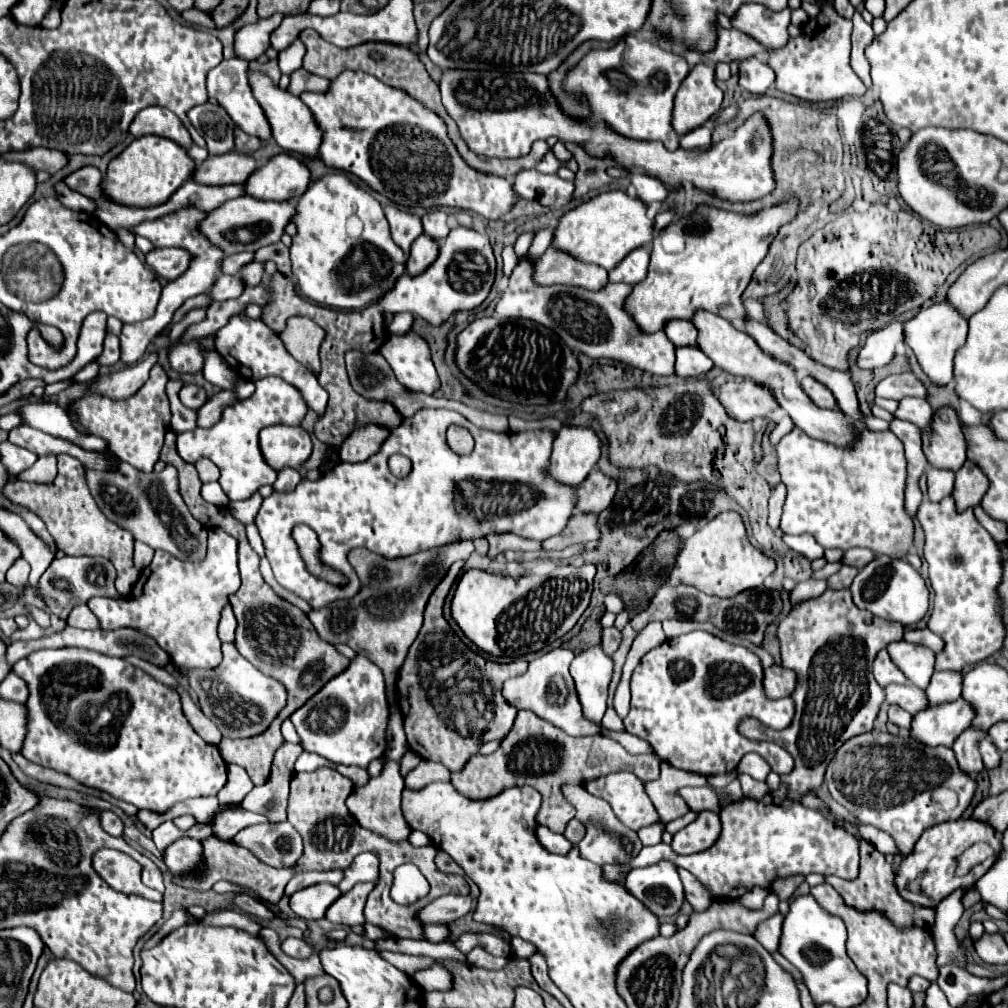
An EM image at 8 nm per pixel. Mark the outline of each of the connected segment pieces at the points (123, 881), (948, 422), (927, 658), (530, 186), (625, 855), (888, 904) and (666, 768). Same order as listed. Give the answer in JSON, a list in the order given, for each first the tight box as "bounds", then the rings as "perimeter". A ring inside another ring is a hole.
[{"bounds":[94,850,162,902],"perimeter":[[[98,850],[94,854],[94,870],[118,892],[124,894],[144,894],[148,900],[162,902],[162,892],[156,892],[142,884],[140,880],[140,864],[134,862],[124,852],[116,850]]]},{"bounds":[922,406,966,470],"perimeter":[[[946,406],[940,408],[930,424],[922,430],[922,444],[928,462],[934,468],[960,470],[966,460],[966,436],[964,422],[958,418],[956,410]]]},{"bounds":[888,640,934,688],"perimeter":[[[906,640],[888,644],[892,662],[906,674],[906,678],[918,686],[926,688],[934,674],[934,652],[926,646],[916,646]]]},{"bounds":[514,170,574,206],"perimeter":[[[524,170],[514,180],[514,192],[524,200],[538,200],[542,206],[552,206],[556,198],[570,198],[574,184],[556,174],[542,174],[538,170]]]},{"bounds":[564,786,642,866],"perimeter":[[[566,786],[564,788],[564,796],[568,798],[568,802],[574,804],[576,818],[586,826],[586,836],[578,844],[578,850],[580,850],[582,858],[588,858],[590,862],[596,862],[598,866],[628,864],[640,852],[642,842],[638,840],[636,832],[628,830],[624,824],[620,824],[614,818],[614,812],[608,806],[608,802],[604,802],[602,798],[596,798],[592,794],[588,794],[588,790],[584,790],[582,786]]]},{"bounds":[828,840,934,926],"perimeter":[[[860,840],[860,876],[852,882],[842,882],[836,876],[828,878],[828,884],[832,884],[836,890],[840,890],[840,896],[854,908],[858,910],[878,910],[882,914],[888,914],[888,918],[892,922],[896,922],[896,926],[932,926],[934,924],[934,912],[930,908],[920,908],[920,906],[912,906],[908,900],[900,898],[900,892],[896,890],[894,878],[896,878],[896,870],[892,864],[886,862],[884,854],[880,854],[872,844]]]},{"bounds":[645,762,706,823],"perimeter":[[[662,762],[659,779],[645,785],[645,790],[660,819],[669,823],[684,816],[690,810],[688,804],[684,802],[684,798],[678,794],[678,790],[684,786],[704,786],[704,784],[706,784],[704,776],[678,770],[678,768],[672,768],[668,762]]]}]

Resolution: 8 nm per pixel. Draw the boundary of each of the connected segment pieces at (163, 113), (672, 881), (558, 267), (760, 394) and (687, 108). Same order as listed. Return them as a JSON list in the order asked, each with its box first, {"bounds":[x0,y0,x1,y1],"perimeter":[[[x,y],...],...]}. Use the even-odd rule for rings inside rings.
[{"bounds":[130,106,192,148],"perimeter":[[[148,106],[148,108],[140,110],[140,114],[136,114],[136,118],[132,120],[130,132],[136,138],[146,136],[146,134],[164,136],[164,138],[178,142],[184,148],[188,148],[192,142],[188,130],[182,126],[182,122],[176,118],[176,114],[172,114],[170,110],[164,110],[162,106],[158,106],[158,108]]]},{"bounds":[626,862,684,918],"perimeter":[[[658,862],[646,868],[636,868],[626,876],[626,888],[642,902],[648,904],[648,908],[658,916],[658,918],[670,918],[674,916],[680,906],[684,904],[684,886],[680,882],[678,866],[674,862]]]},{"bounds":[534,248,608,290],"perimeter":[[[548,248],[536,260],[536,266],[534,278],[540,284],[578,284],[590,290],[598,290],[608,284],[608,272],[602,266],[580,262],[568,252],[556,248]]]},{"bounds":[716,382,778,422],"perimeter":[[[726,382],[724,386],[716,386],[716,396],[726,408],[726,412],[742,422],[766,418],[774,408],[778,408],[776,398],[772,398],[772,390],[766,386],[756,386],[756,382]]]},{"bounds":[674,62,722,136],"perimeter":[[[698,62],[684,78],[674,100],[674,130],[682,136],[710,120],[722,104],[722,90],[714,82],[714,66]]]}]

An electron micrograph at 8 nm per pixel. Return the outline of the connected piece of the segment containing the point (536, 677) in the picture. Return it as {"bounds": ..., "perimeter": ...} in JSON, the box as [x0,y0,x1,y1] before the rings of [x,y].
{"bounds":[502,648,598,736],"perimeter":[[[554,648],[548,654],[532,660],[524,674],[514,676],[514,678],[504,682],[504,690],[502,690],[504,698],[514,706],[518,702],[518,710],[528,708],[528,710],[536,712],[540,718],[544,718],[544,720],[560,726],[562,730],[566,730],[570,736],[598,734],[598,724],[588,722],[580,712],[580,702],[578,702],[578,694],[574,688],[574,680],[568,672],[574,656],[576,654],[568,648]]]}

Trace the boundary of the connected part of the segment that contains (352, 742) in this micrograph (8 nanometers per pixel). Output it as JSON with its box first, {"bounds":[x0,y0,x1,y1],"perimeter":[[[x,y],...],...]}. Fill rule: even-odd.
{"bounds":[290,654,388,768],"perimeter":[[[358,654],[350,660],[344,672],[328,680],[290,716],[290,720],[296,726],[306,752],[314,752],[336,764],[366,768],[368,762],[384,756],[388,716],[384,674],[374,662],[364,658],[364,654]]]}

